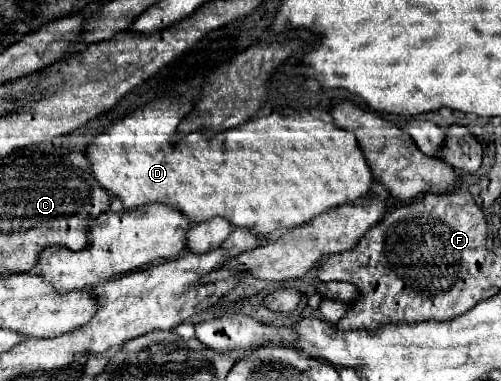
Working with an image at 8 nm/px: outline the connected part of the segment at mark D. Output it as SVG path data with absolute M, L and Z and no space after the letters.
M164 98L131 112L113 122L103 134L97 134L87 146L85 156L91 164L95 180L105 186L109 194L119 196L127 210L161 202L181 210L195 224L213 216L223 216L235 226L255 228L261 236L269 236L275 230L301 226L331 206L353 202L369 192L373 174L357 146L355 136L331 122L315 120L307 110L293 110L287 106L211 138L203 130L197 130L185 134L179 142L173 142L177 126L193 108L190 103L174 102L171 98Z

